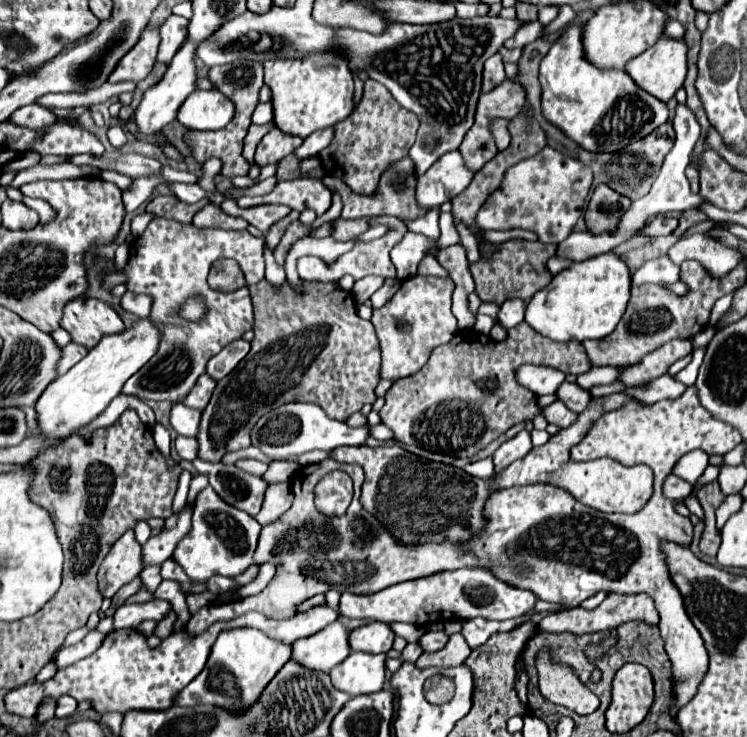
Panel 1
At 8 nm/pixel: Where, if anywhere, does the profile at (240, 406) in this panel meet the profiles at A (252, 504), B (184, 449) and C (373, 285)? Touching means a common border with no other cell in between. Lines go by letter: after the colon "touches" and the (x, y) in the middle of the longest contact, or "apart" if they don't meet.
A: touches (208, 461)
B: touches (198, 447)
C: touches (353, 298)

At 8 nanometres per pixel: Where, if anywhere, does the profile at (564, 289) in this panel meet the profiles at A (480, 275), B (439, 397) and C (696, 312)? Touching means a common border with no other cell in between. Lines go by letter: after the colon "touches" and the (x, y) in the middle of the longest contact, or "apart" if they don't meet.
A: touches (539, 289)
B: touches (550, 338)
C: touches (617, 323)

